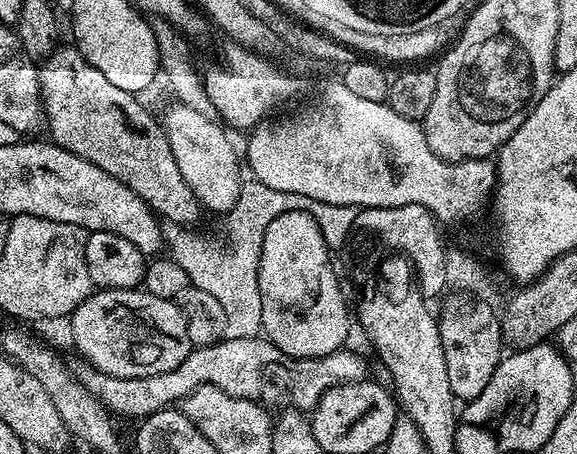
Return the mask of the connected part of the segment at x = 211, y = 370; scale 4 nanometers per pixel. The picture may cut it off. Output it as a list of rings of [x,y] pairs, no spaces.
[[[259,336],[249,338],[224,338],[217,344],[204,348],[192,347],[191,352],[173,370],[165,370],[165,374],[153,374],[145,378],[117,378],[104,372],[88,371],[85,385],[107,408],[108,412],[119,416],[139,416],[146,418],[163,408],[178,405],[186,396],[193,394],[199,386],[212,384],[225,394],[236,396],[242,400],[255,400],[263,388],[263,375],[281,360],[281,353],[270,340]]]

